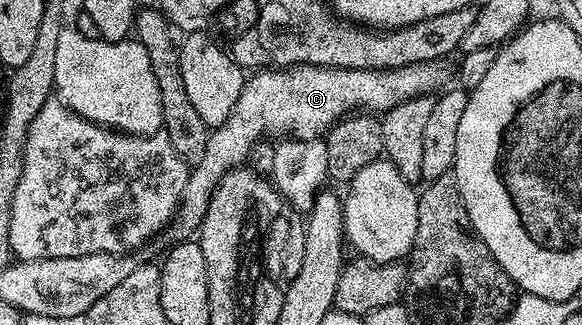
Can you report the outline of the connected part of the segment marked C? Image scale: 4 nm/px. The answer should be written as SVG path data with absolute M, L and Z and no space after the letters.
M449 58L432 59L391 71L313 67L307 63L298 67L255 70L246 80L240 101L236 101L236 109L228 113L228 121L210 131L203 159L193 164L178 203L178 213L172 220L173 230L182 234L179 236L190 237L201 228L204 213L208 213L210 198L219 181L235 167L243 166L250 158L250 151L264 137L317 139L325 136L339 119L359 109L366 113L385 113L417 95L434 95L452 79L450 62Z

